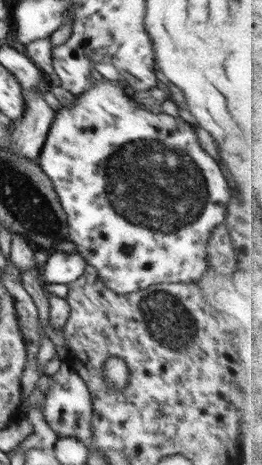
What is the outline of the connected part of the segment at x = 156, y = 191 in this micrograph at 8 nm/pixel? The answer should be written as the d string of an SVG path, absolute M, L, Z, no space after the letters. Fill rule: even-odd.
M96 81L94 86L90 86L84 93L75 96L74 104L62 106L57 111L47 135L47 142L44 142L42 147L38 164L51 179L53 188L60 199L60 205L68 215L68 229L70 229L68 241L74 243L77 252L84 260L98 270L100 279L112 292L129 294L157 283L196 282L205 273L208 264L207 243L210 232L218 224L225 222L226 208L233 193L230 193L228 183L224 181L218 163L204 151L194 128L181 117L176 118L164 112L144 110L116 81Z

